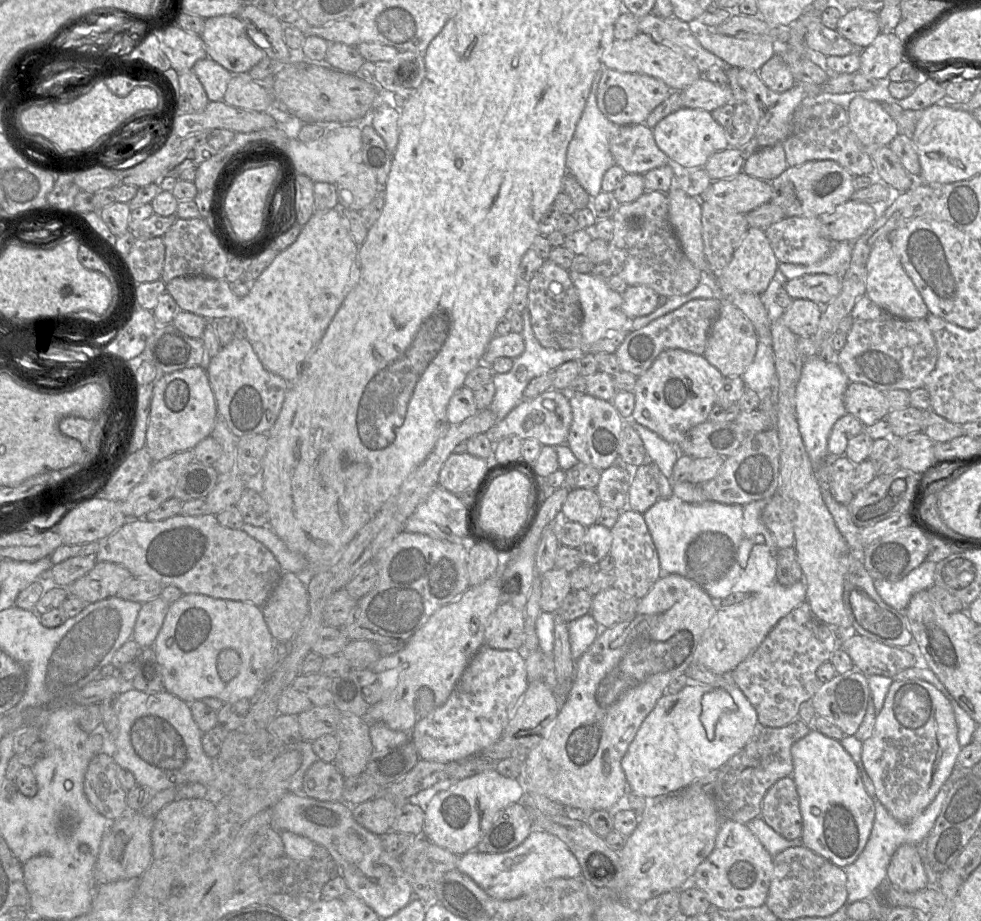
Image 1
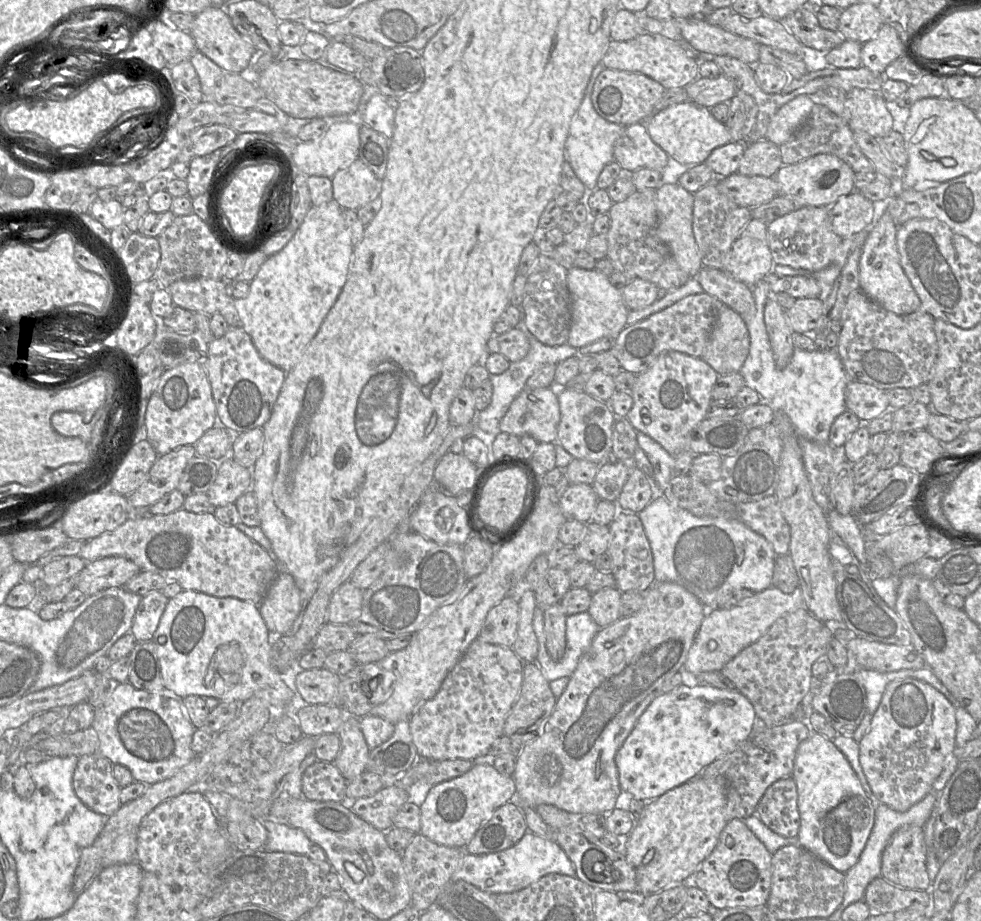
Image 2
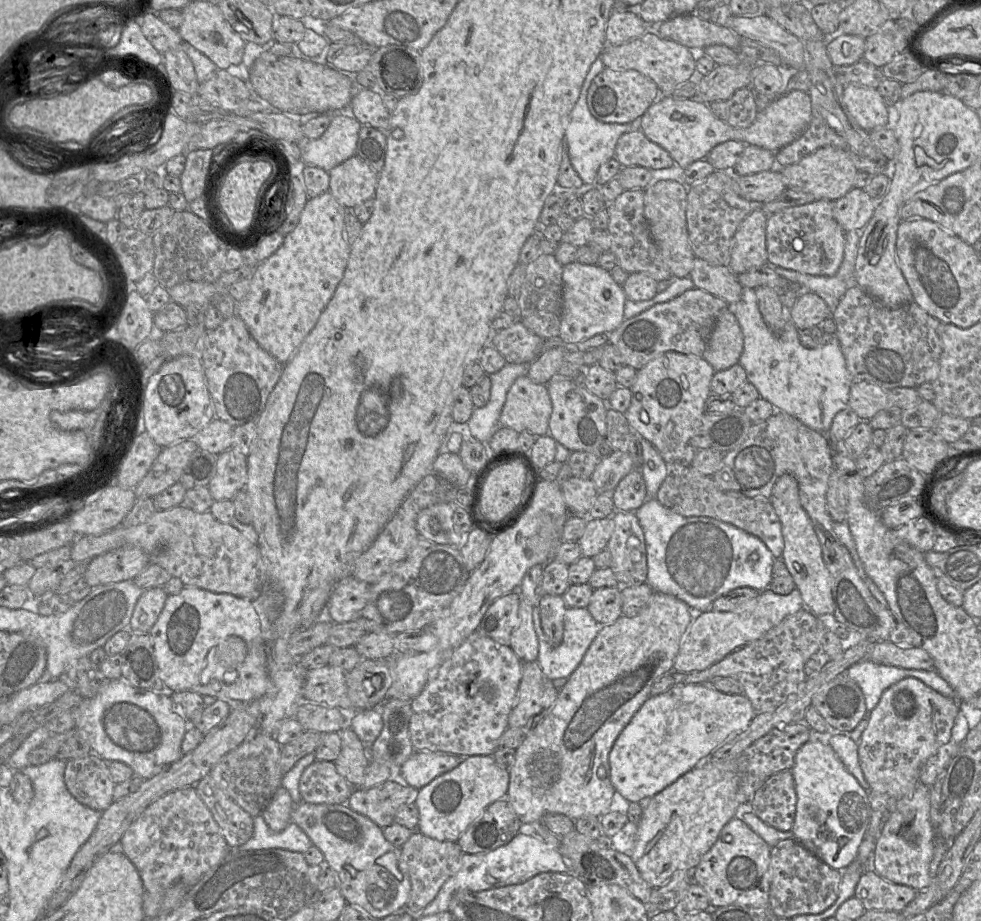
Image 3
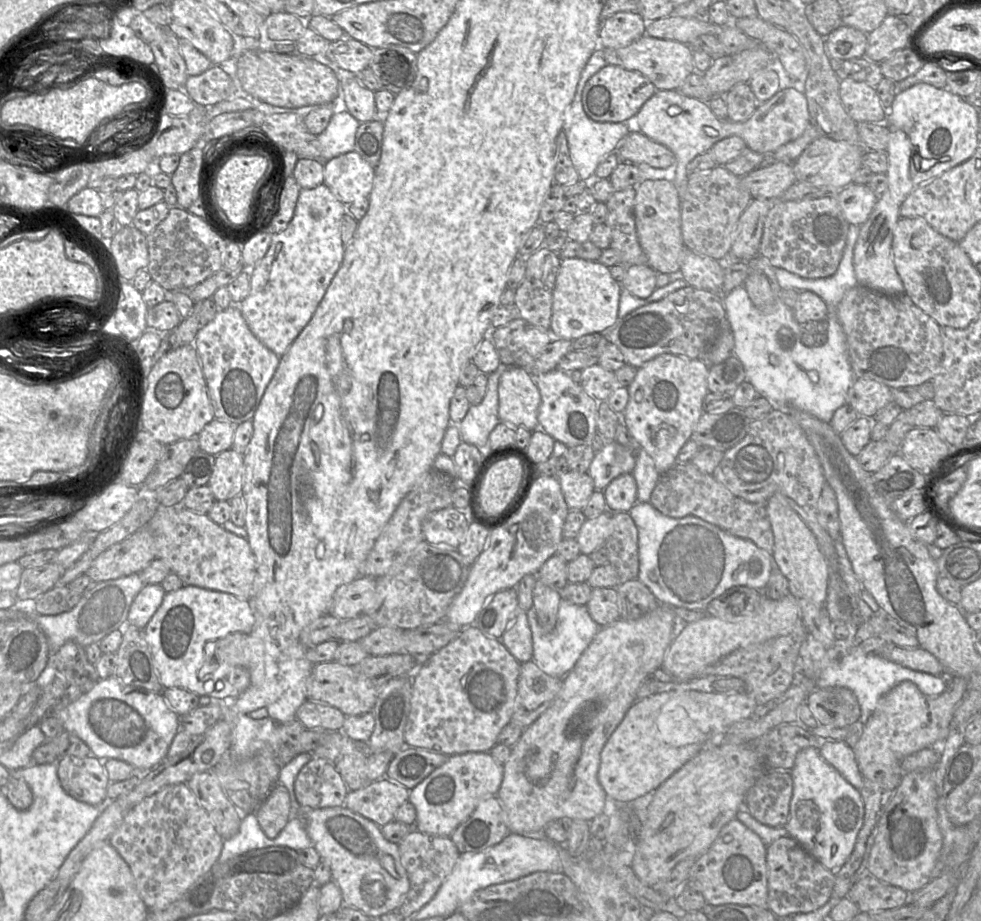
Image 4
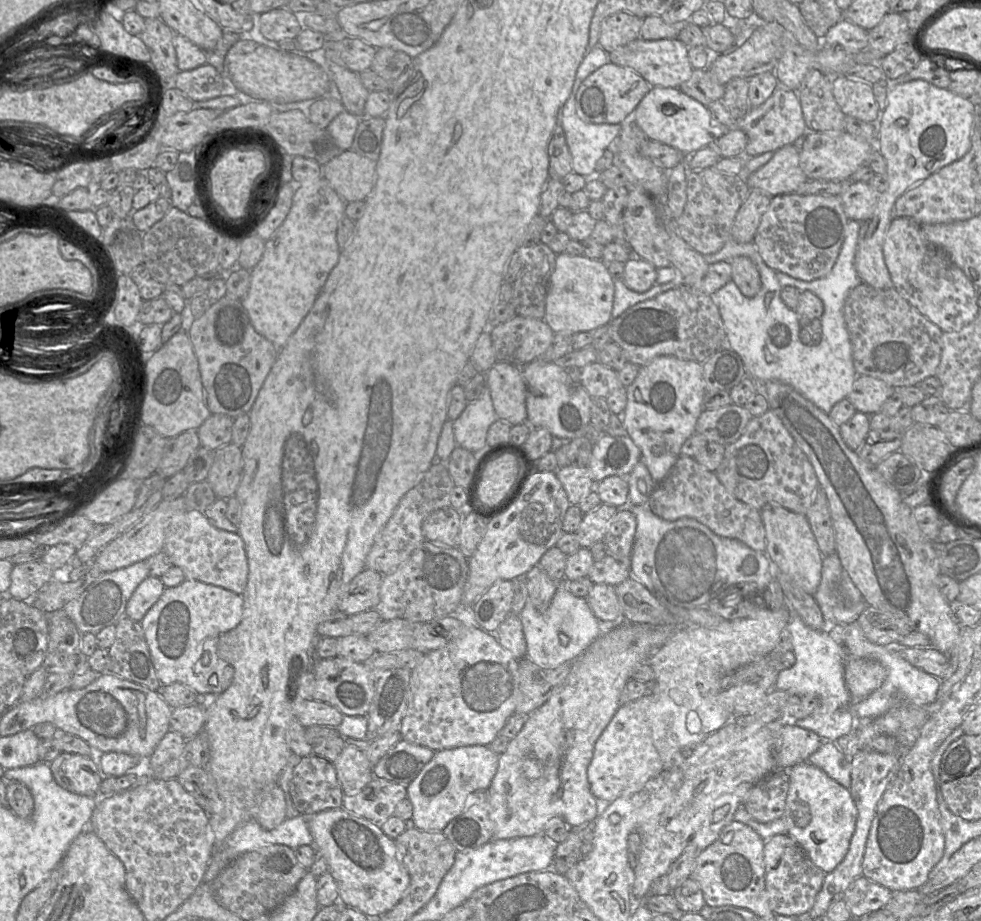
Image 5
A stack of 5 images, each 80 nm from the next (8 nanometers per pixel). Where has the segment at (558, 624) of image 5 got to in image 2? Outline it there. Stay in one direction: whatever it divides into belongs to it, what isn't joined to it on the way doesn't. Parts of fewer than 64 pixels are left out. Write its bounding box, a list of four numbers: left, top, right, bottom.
[533,607,600,682]

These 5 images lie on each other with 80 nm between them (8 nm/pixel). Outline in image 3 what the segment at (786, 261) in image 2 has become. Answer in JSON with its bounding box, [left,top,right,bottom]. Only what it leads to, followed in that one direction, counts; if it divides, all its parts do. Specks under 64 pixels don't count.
[767,199,846,276]

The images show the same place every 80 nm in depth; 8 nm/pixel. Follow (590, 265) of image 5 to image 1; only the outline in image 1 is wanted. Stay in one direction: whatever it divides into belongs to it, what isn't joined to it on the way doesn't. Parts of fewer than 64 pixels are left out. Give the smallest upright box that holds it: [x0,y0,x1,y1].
[569,272,629,347]

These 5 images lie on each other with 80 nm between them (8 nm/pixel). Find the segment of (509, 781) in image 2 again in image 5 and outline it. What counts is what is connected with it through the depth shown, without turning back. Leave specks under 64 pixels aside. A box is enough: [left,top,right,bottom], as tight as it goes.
[407,745,499,832]

